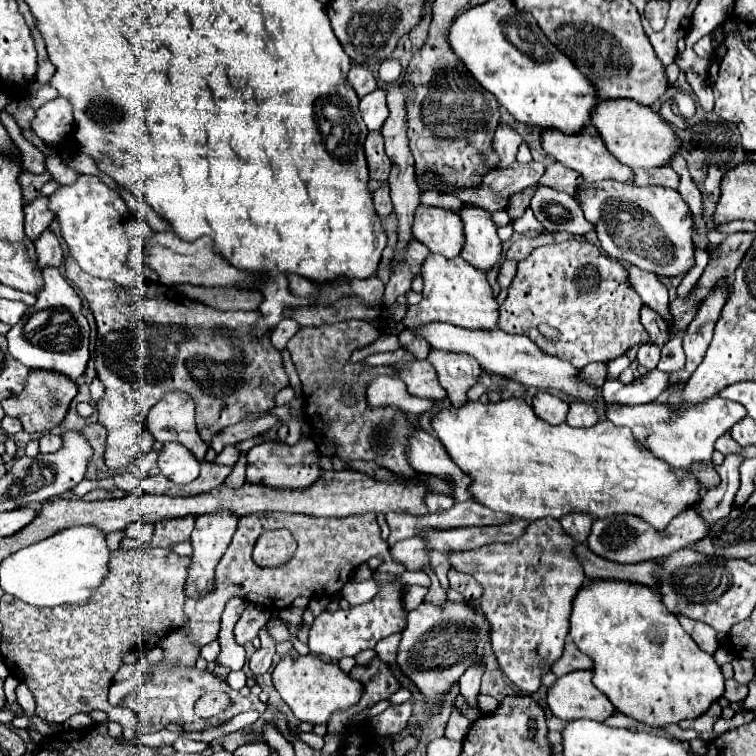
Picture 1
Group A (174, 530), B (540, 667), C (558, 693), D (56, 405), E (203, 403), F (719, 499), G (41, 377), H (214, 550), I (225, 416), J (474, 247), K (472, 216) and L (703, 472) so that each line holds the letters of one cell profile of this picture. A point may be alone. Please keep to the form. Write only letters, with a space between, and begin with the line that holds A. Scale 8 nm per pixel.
A
B
C
D G
E I
F
H
J K
L

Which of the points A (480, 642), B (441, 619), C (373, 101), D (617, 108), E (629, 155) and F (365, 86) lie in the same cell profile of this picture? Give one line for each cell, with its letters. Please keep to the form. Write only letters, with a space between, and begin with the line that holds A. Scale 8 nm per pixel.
A B
C
D E
F

